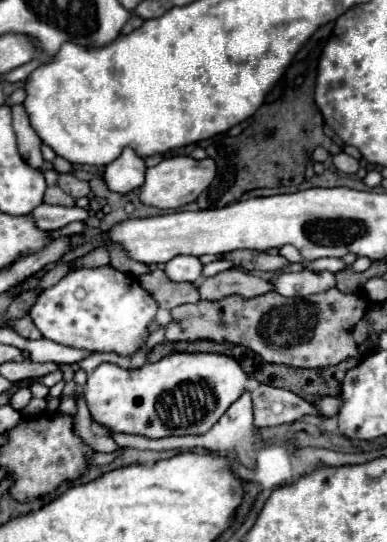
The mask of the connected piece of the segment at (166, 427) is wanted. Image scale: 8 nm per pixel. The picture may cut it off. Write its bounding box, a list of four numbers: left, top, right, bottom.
[83,352,249,438]

